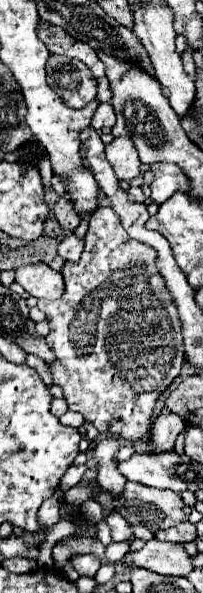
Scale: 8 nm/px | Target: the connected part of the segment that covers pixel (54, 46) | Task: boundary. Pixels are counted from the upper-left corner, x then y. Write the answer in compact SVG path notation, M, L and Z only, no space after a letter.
M40 22L38 36L48 46L48 50L52 54L64 54L68 58L78 58L80 62L84 62L98 80L98 98L100 98L100 102L110 102L112 92L110 92L110 86L108 86L108 78L104 74L104 64L100 62L98 54L88 44L72 38L68 32L60 30L54 24L46 24L46 22Z

